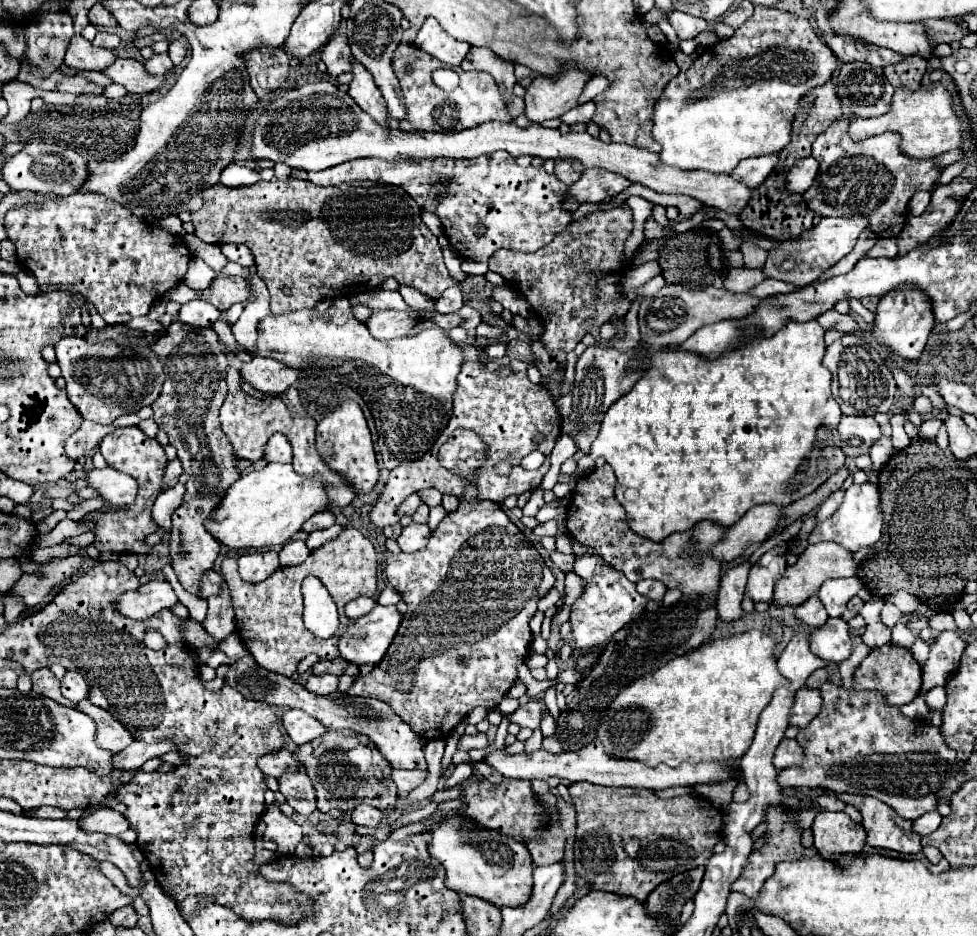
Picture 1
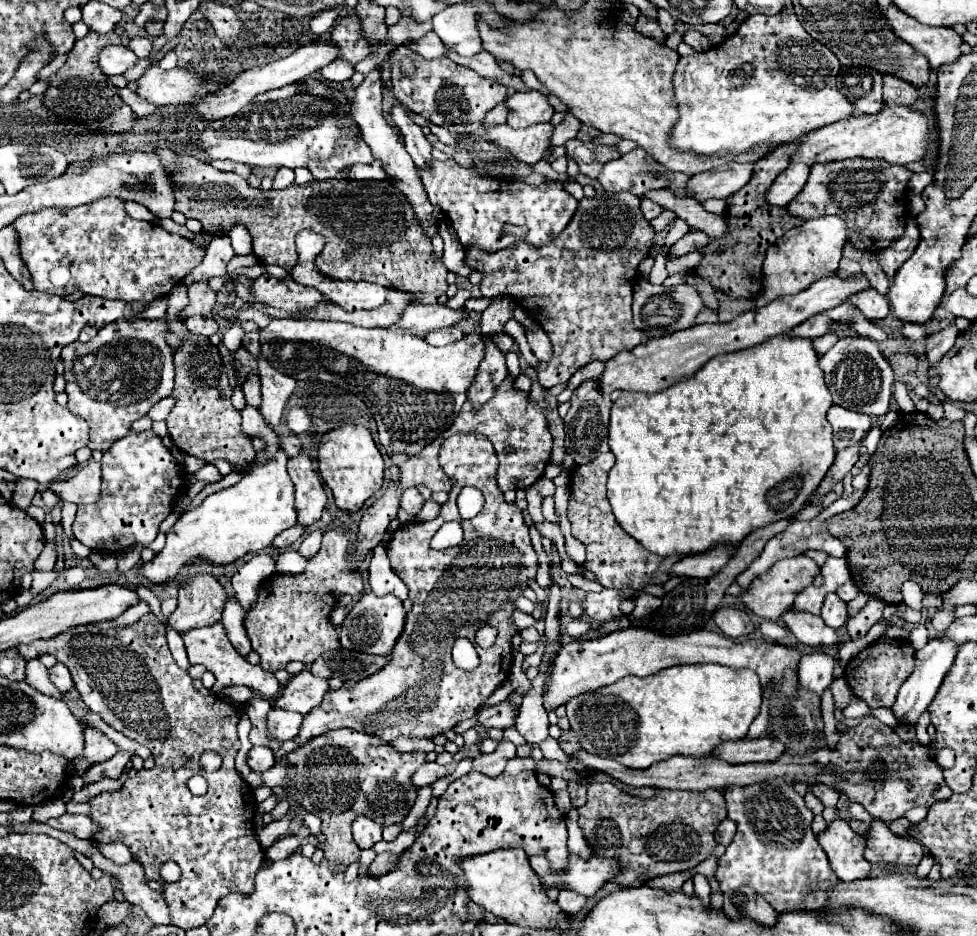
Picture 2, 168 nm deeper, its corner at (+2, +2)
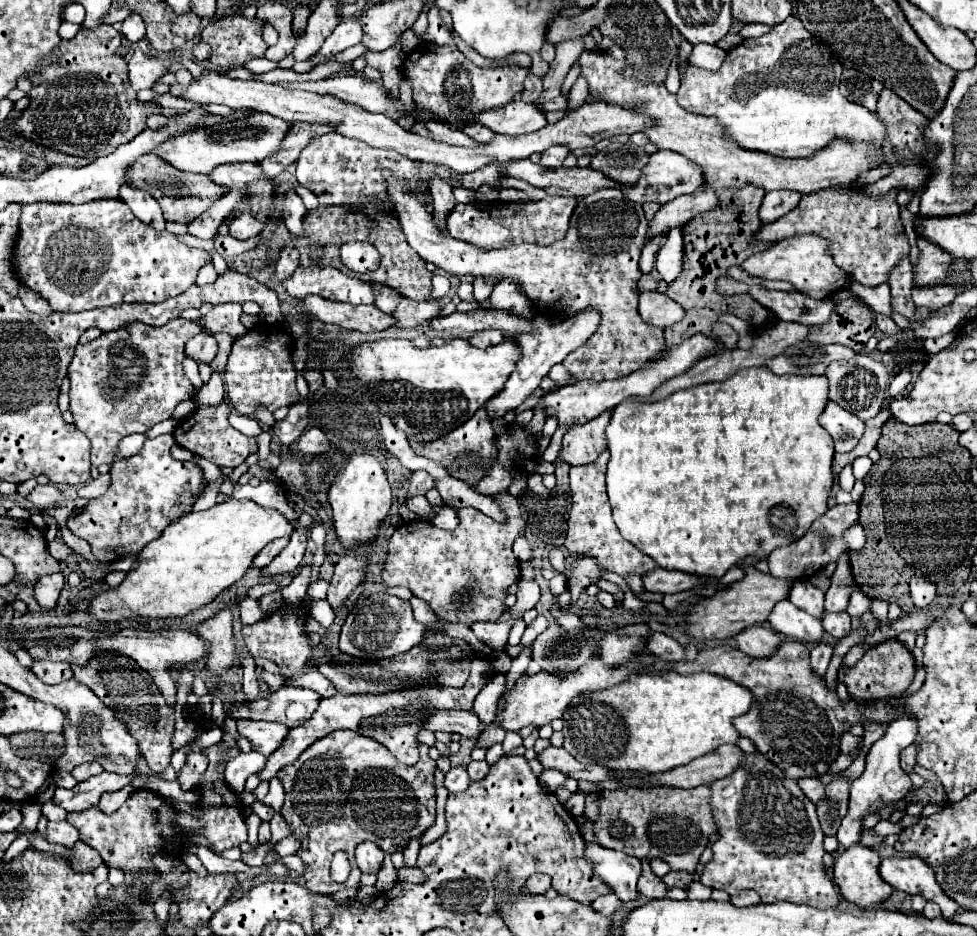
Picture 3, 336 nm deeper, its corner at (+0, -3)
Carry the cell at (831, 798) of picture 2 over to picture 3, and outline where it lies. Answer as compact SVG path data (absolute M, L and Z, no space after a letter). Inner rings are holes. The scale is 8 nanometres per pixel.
M802 778L798 780L798 786L802 788L802 792L814 802L818 804L824 798L824 784L818 778Z

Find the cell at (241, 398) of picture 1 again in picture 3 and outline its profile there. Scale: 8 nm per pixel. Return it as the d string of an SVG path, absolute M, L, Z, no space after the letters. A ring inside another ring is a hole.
M308 526L294 528L290 536L290 544L264 568L264 576L282 576L296 570L304 558L304 550L308 542L306 534L308 534Z

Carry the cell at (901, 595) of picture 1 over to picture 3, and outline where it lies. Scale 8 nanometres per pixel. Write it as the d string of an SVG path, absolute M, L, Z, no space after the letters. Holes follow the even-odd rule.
M924 578L922 580L912 580L910 582L910 596L912 596L916 608L920 608L920 610L928 608L936 598L936 586L926 582Z

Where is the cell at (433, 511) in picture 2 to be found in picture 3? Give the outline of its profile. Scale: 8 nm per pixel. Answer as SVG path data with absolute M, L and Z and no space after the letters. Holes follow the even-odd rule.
M442 506L442 508L436 512L436 516L434 516L430 522L432 522L434 526L438 526L438 528L452 530L452 528L456 528L456 526L458 526L458 516L456 516L456 512L454 512L452 508Z

